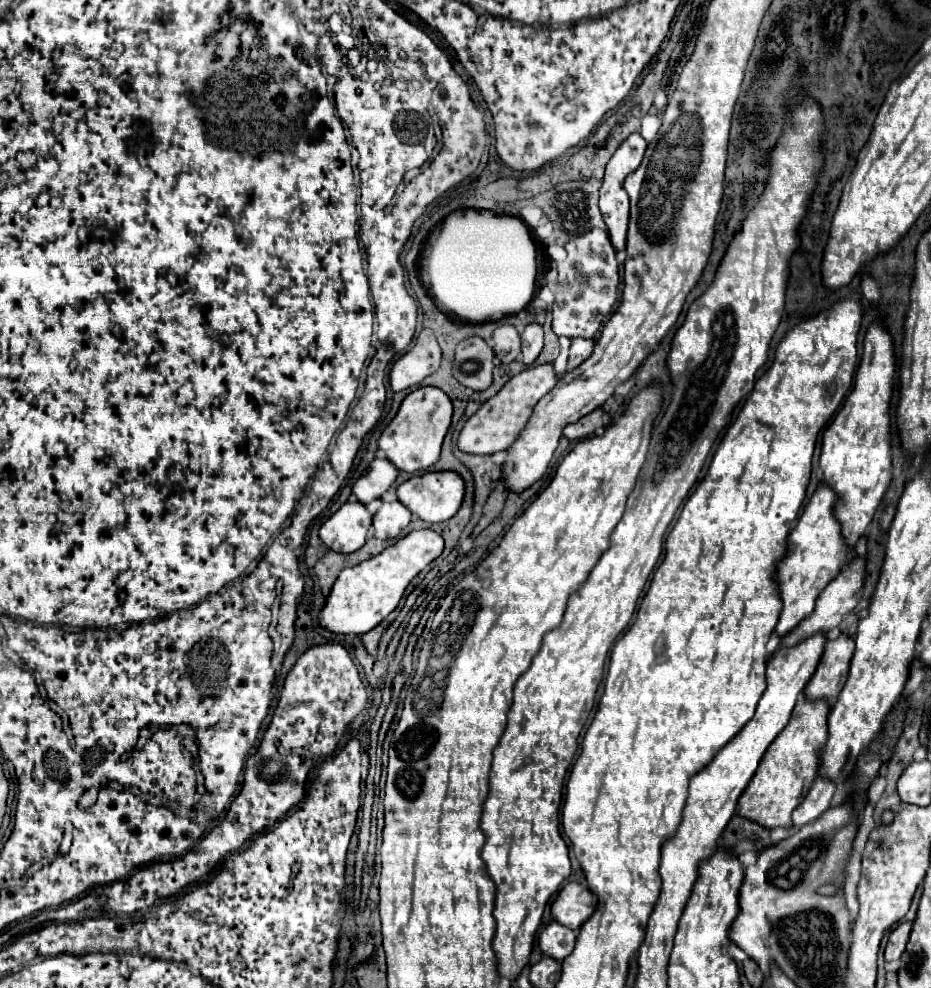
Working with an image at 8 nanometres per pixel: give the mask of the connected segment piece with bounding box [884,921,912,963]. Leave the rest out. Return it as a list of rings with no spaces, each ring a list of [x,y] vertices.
[[[904,921],[900,923],[888,937],[888,943],[886,943],[886,961],[894,961],[894,959],[900,959],[900,955],[904,953],[906,949],[906,943],[908,943],[908,937],[910,937],[910,929],[912,929],[912,923]]]

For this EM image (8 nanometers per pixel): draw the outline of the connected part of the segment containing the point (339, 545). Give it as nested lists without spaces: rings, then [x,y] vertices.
[[[352,499],[344,503],[330,519],[326,519],[318,531],[320,541],[336,553],[354,553],[366,543],[372,515],[368,509]]]

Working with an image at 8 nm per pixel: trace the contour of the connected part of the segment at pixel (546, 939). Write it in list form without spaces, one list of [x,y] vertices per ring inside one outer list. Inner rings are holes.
[[[552,921],[542,933],[540,933],[540,939],[538,939],[538,945],[542,949],[544,955],[556,959],[556,961],[562,961],[564,957],[568,957],[576,945],[576,933],[570,931],[568,927]]]

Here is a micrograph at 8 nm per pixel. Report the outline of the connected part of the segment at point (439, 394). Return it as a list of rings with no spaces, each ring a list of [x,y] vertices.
[[[420,387],[402,401],[396,417],[382,431],[378,439],[378,449],[400,471],[406,473],[424,471],[438,461],[444,435],[450,427],[450,419],[452,419],[452,403],[448,395],[436,387]]]

